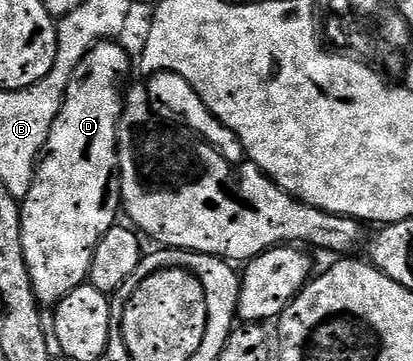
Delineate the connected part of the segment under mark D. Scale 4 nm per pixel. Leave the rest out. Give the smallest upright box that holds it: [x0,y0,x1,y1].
[21,40,133,308]

